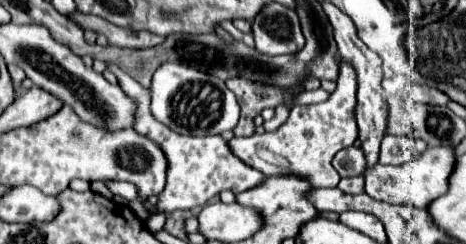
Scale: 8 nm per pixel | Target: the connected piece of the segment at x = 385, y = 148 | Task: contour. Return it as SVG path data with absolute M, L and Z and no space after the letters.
M385 135L381 141L379 163L385 165L401 165L415 157L415 141L411 137Z

